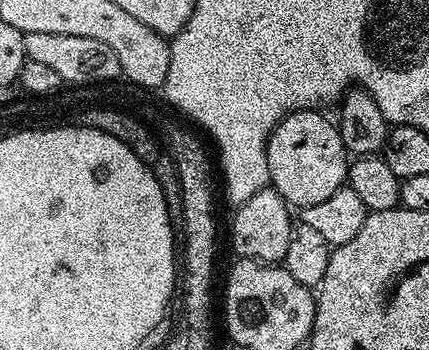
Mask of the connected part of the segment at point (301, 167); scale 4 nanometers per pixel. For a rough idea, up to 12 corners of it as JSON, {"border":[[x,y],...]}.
{"border":[[319,110],[267,139],[270,187],[292,209],[347,183],[349,153]]}

